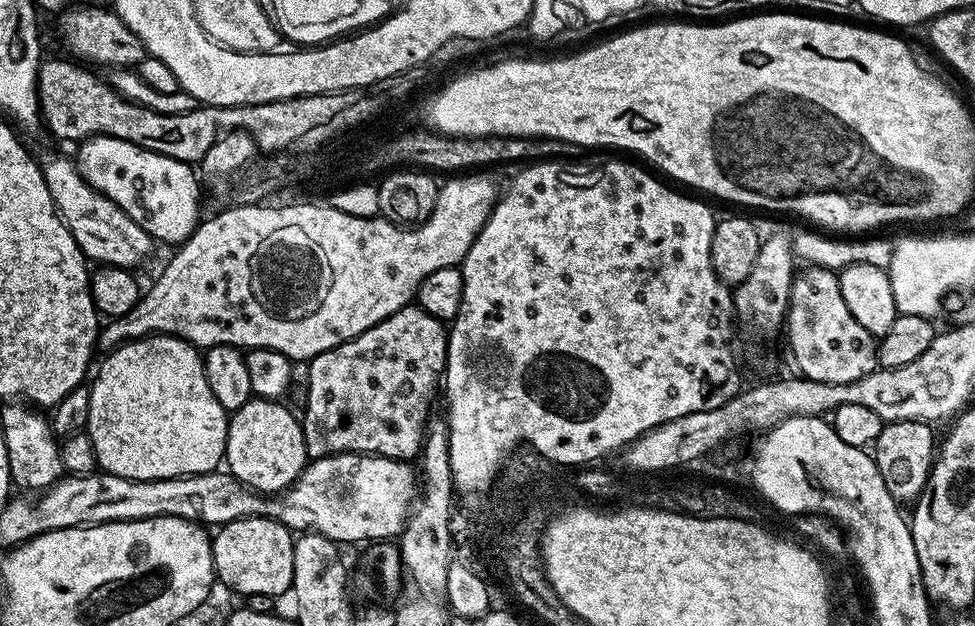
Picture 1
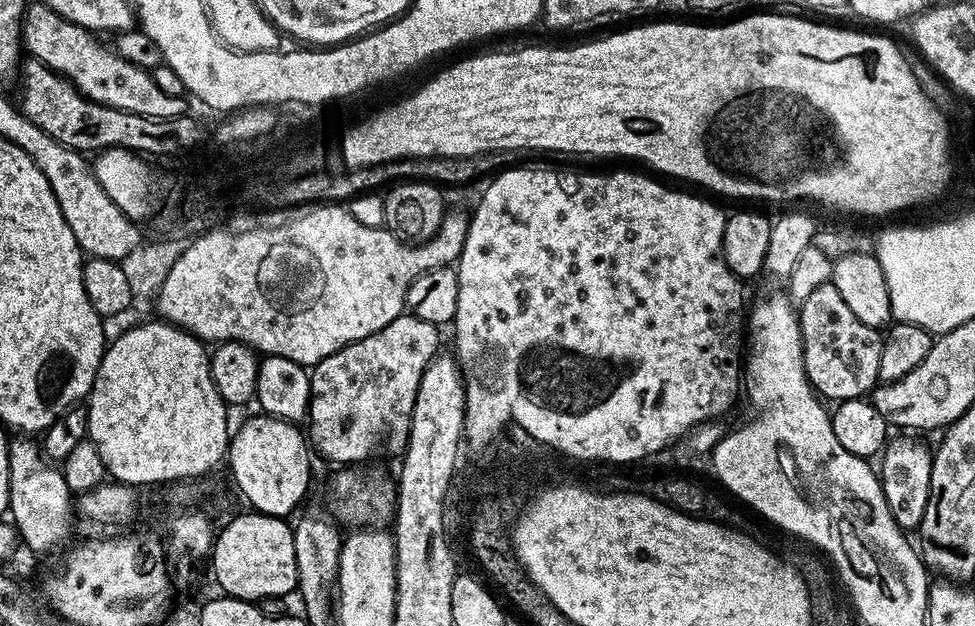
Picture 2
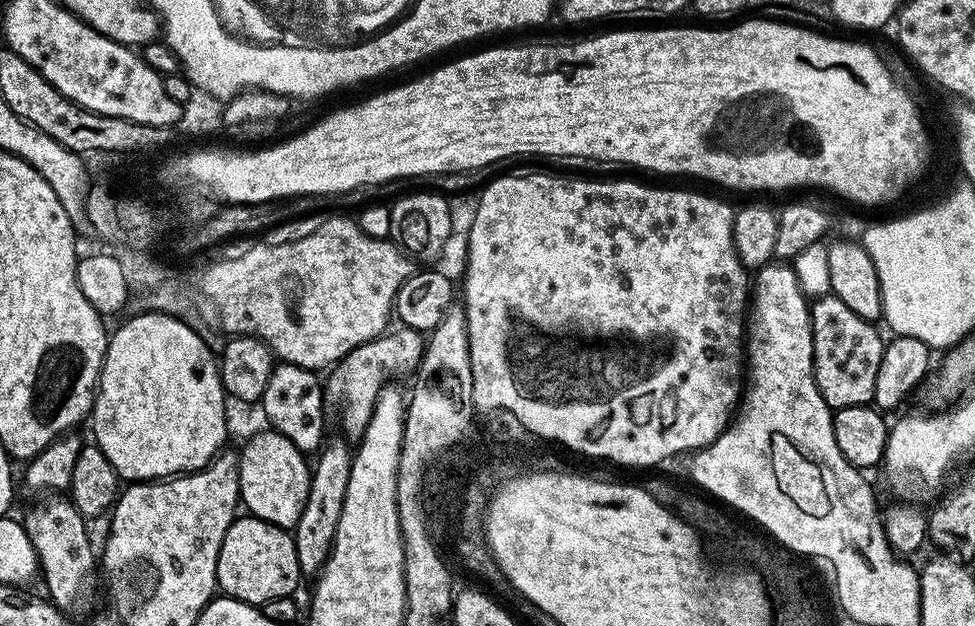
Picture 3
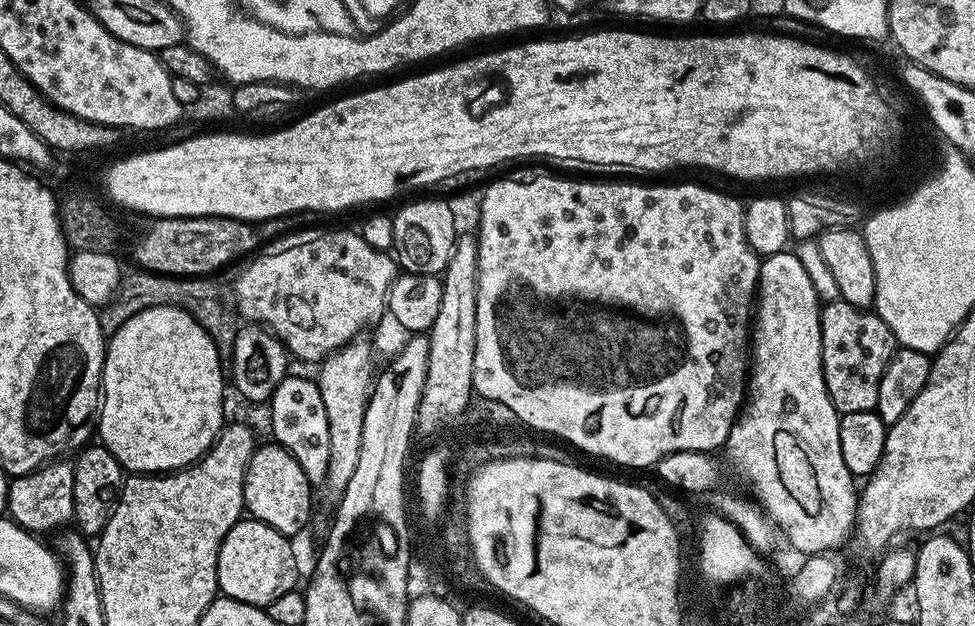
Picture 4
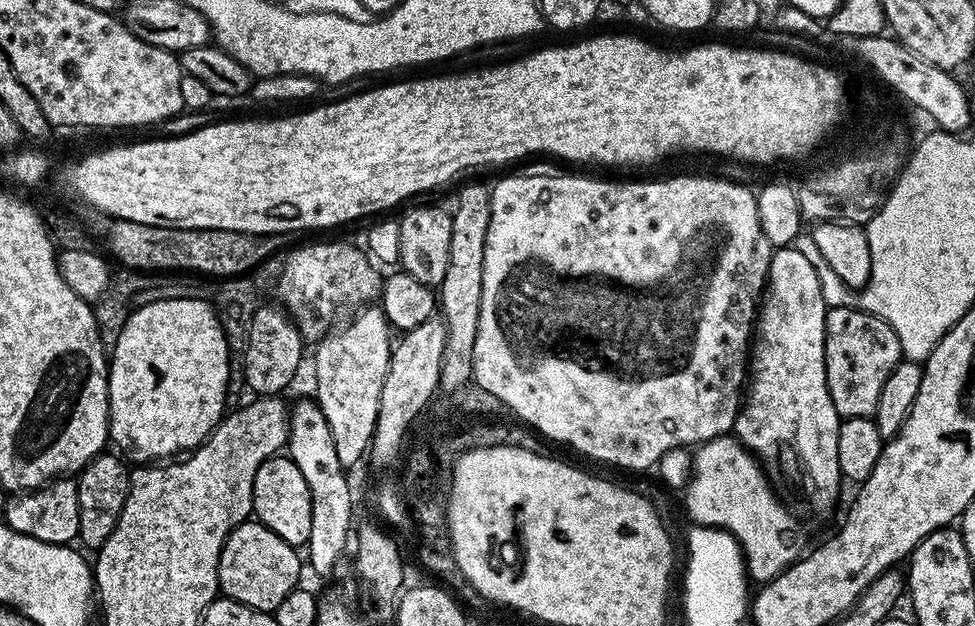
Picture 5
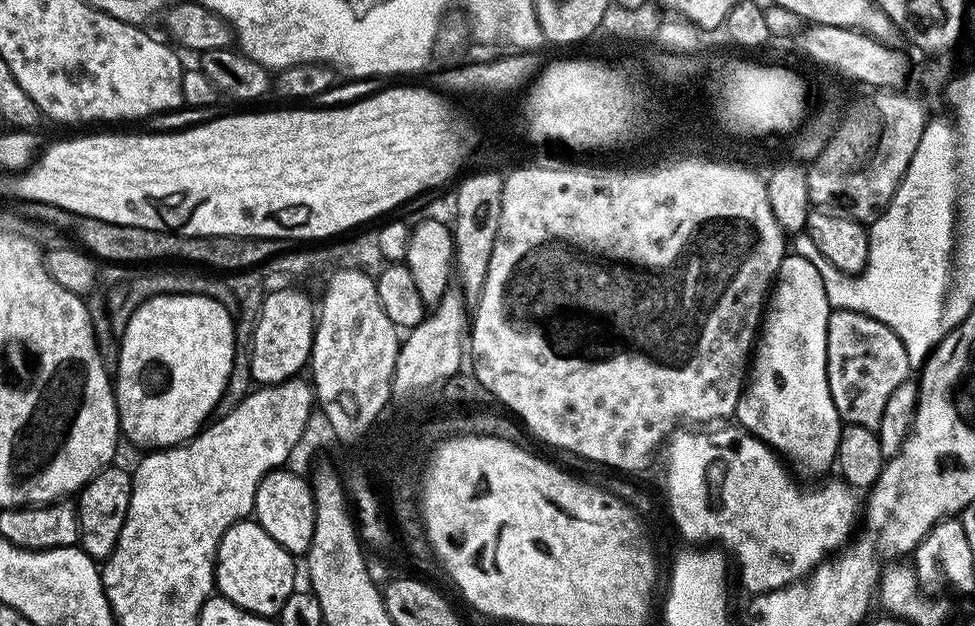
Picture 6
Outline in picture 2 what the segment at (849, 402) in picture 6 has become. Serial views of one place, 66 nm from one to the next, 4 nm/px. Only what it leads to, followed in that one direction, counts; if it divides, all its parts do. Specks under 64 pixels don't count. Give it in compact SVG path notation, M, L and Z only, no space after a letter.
M830 282L817 284L810 294L810 298L806 298L799 305L798 315L802 346L804 347L804 369L817 393L825 401L832 400L831 402L867 397L872 389L877 387L880 380L878 362L882 358L883 335L877 329L858 322L858 318L854 318L854 314L850 310L850 306L846 306L842 294L838 294L838 290Z

